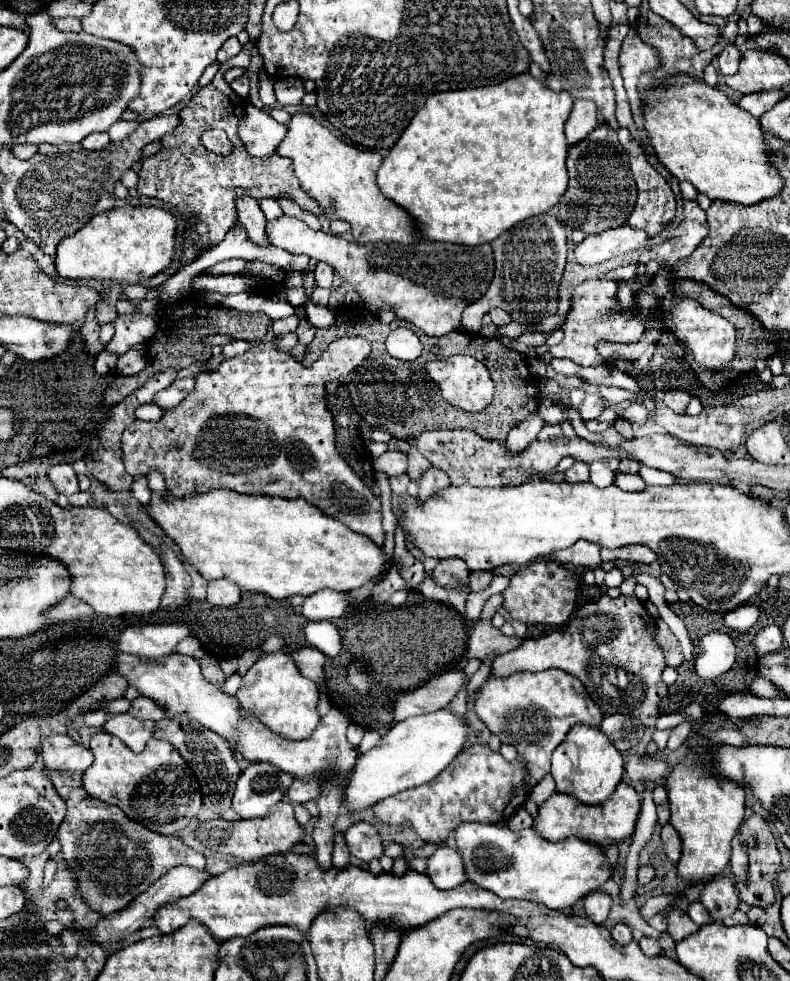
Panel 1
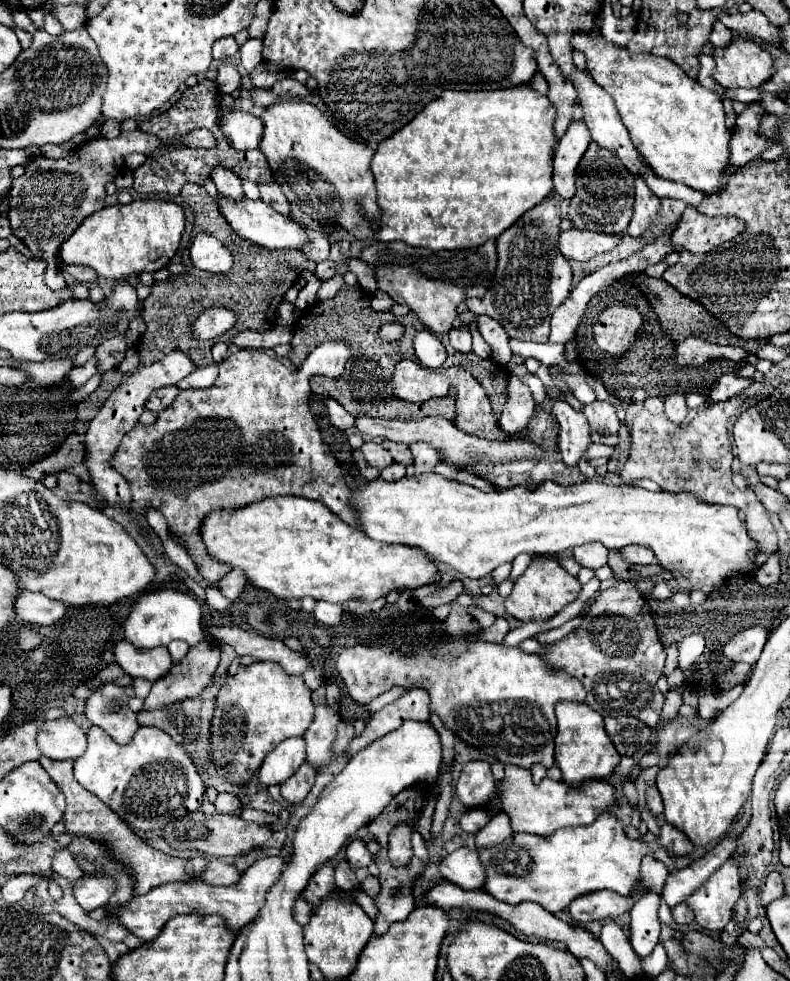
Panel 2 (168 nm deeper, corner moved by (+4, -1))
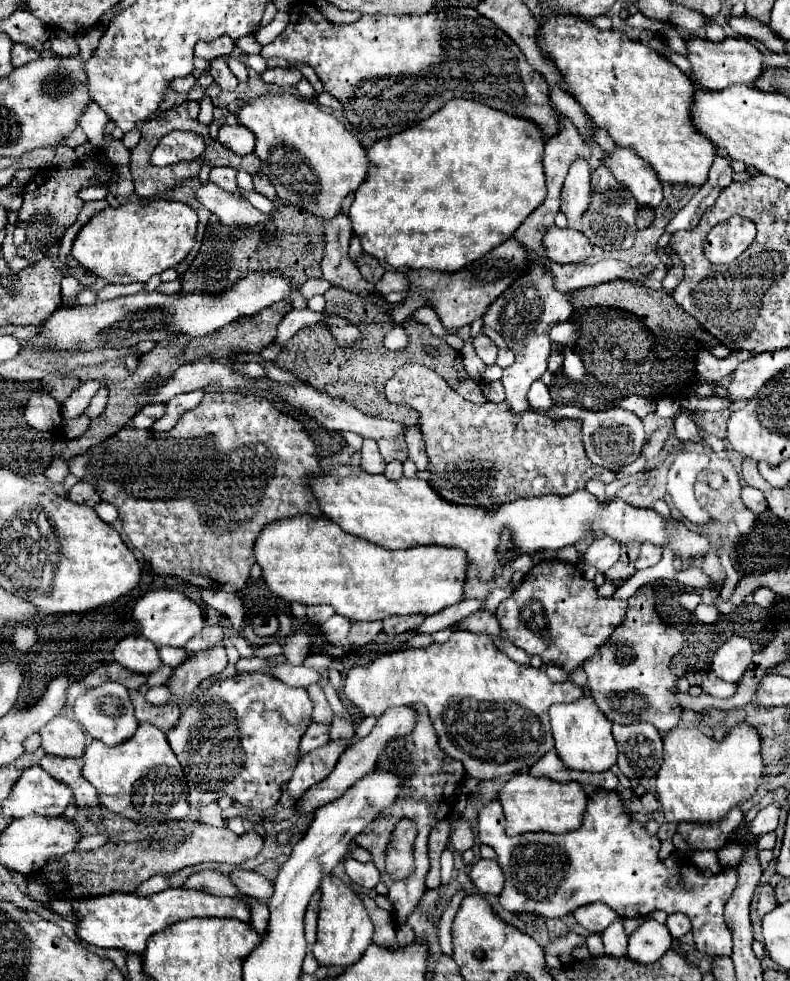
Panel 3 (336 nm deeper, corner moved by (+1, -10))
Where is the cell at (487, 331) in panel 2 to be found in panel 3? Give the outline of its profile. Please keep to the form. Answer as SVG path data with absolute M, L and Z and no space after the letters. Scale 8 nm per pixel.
M478 334L472 338L472 346L474 346L474 352L478 354L478 358L482 358L484 364L494 364L496 362L496 354L498 354L498 348L496 344L484 336L484 334Z

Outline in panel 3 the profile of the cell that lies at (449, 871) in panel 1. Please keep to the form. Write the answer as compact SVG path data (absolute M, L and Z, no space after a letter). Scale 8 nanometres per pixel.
M480 860L472 866L470 880L476 884L476 888L484 894L496 894L504 888L504 874L496 860Z

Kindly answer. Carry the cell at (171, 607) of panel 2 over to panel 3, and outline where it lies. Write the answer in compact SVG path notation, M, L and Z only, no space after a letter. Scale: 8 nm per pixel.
M154 590L140 598L134 606L134 620L140 624L142 634L152 640L156 646L170 644L170 646L184 646L194 634L204 628L204 612L202 608L192 602L188 596L176 590Z

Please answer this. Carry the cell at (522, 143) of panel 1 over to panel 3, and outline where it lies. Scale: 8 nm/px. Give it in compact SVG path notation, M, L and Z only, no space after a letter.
M452 98L420 124L398 136L376 140L368 148L370 174L356 190L348 212L352 230L366 254L388 262L392 268L458 272L504 244L546 198L542 152L544 138L532 122L506 116L472 100Z

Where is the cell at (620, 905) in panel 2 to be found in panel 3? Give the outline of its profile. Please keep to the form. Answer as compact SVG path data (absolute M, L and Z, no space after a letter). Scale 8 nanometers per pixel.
M594 902L594 904L586 904L586 906L578 908L574 912L574 918L588 932L602 934L618 918L618 914L610 906L606 906L602 902Z

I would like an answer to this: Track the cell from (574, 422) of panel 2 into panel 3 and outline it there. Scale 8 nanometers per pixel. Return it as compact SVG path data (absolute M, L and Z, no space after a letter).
M536 380L530 390L528 390L528 400L532 406L540 408L540 410L546 410L548 406L552 406L552 400L550 400L550 394L548 394L548 388L542 380Z

